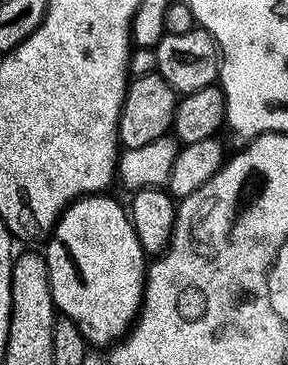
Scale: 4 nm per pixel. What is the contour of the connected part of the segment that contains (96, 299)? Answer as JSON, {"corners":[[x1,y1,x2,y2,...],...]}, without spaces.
{"corners":[[99,192,70,203,58,217,58,223,45,243,46,250,44,249,52,300,57,313,72,320,72,324,80,328,91,347,110,348,126,337,134,319,138,317,138,311,142,309,142,293,146,287,148,255,132,228,127,207,123,203,121,206,110,196,109,193]]}

